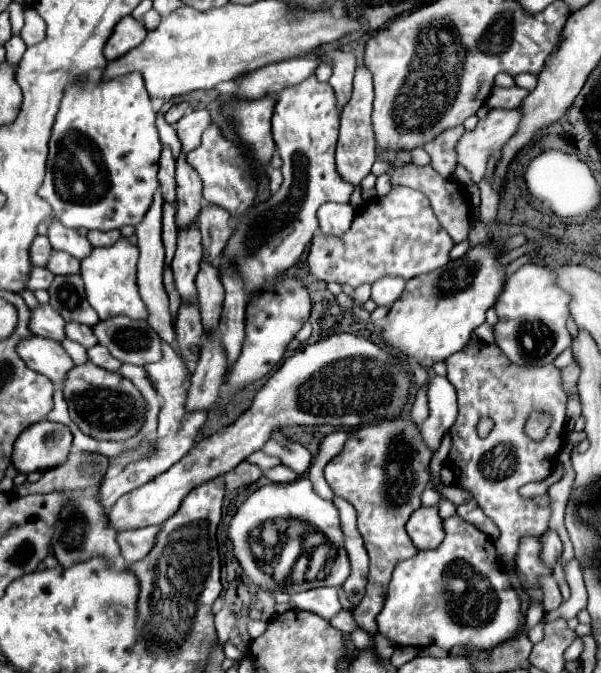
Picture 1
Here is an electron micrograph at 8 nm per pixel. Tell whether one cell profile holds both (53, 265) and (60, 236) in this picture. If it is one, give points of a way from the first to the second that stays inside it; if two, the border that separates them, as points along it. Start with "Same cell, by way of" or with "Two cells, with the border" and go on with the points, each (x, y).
Two cells, with the border (54, 249), (68, 252), (69, 254), (71, 254), (71, 256), (74, 256), (76, 259), (79, 259), (80, 261)

